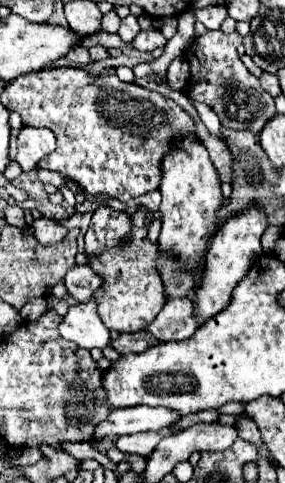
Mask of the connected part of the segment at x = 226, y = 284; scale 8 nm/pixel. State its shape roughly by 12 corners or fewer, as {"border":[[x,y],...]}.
{"border":[[259,208],[211,238],[195,290],[197,324],[229,306],[233,288],[261,258]]}

